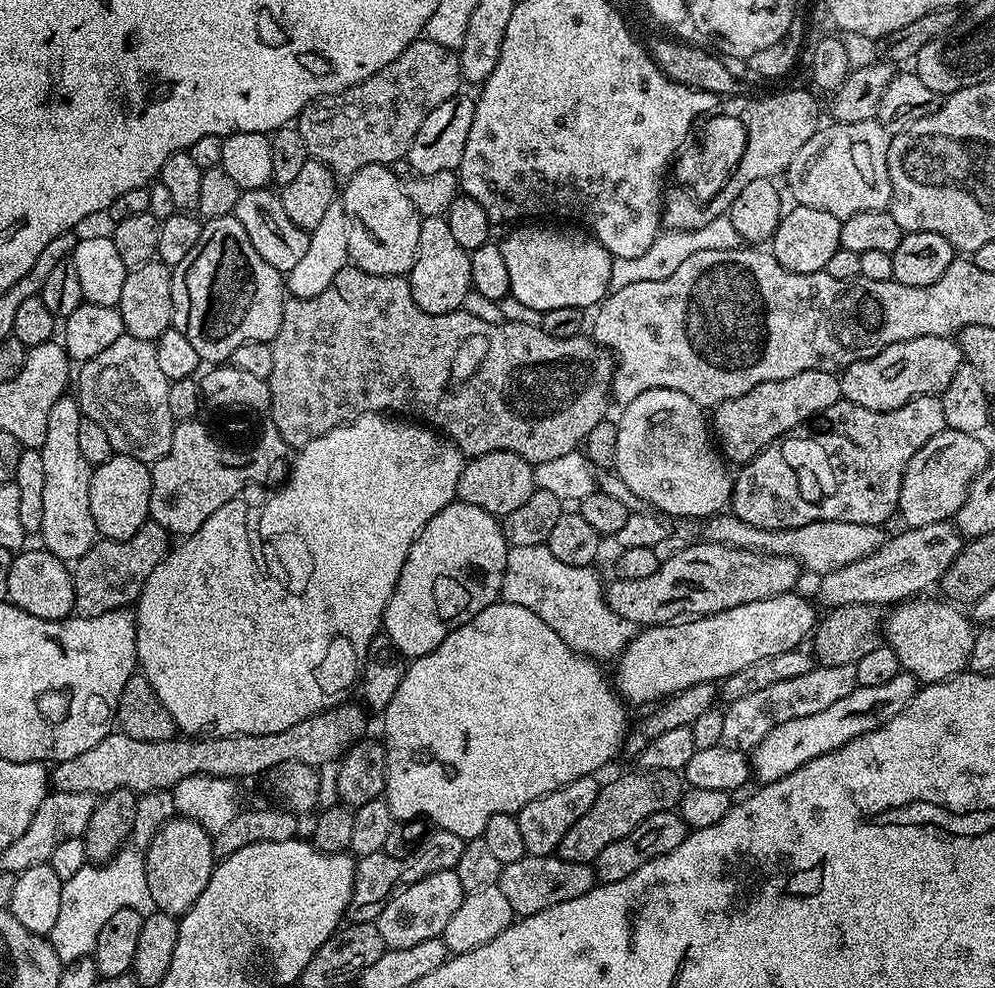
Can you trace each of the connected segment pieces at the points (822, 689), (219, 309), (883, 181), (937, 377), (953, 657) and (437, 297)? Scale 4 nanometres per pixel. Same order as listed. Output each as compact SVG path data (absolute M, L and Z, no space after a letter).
M856 665L846 666L812 666L797 676L786 678L782 682L774 682L763 690L747 695L729 703L723 709L722 738L720 742L730 750L748 754L752 749L774 730L774 726L782 726L782 722L791 722L794 718L806 718L809 714L818 714L829 706L834 706L841 698L846 698L856 687Z
M235 215L204 220L198 242L194 242L190 254L172 268L172 327L186 334L204 362L227 361L242 342L269 343L282 326L285 299L285 277L254 250L250 238L246 238L246 230L242 230L242 222L238 222Z
M877 119L849 124L825 123L817 128L810 142L806 142L806 146L802 146L802 150L798 150L798 154L794 154L793 160L790 161L786 179L793 201L802 206L814 206L814 210L826 210L826 214L834 214L841 221L862 210L887 209L892 203L892 183L888 169L891 141L889 129Z
M927 336L926 338L910 338L906 342L894 342L894 346L886 346L874 358L859 360L839 373L841 397L854 406L866 406L866 410L898 410L898 406L906 406L919 396L934 396L950 386L950 378L954 378L965 358L960 346L951 336Z
M913 598L905 600L893 607L892 612L887 613L886 619L882 624L882 636L886 641L887 647L898 654L898 662L901 669L916 677L917 681L924 684L937 684L939 680L949 680L951 676L959 676L961 672L968 668L968 659L970 650L974 650L974 638L977 629L973 621L967 615L964 616L957 605L949 602L947 599L924 600L928 598Z
M426 216L420 221L418 230L418 254L407 277L412 288L414 302L426 314L446 314L461 311L466 294L473 291L470 278L469 249L458 246L444 216Z

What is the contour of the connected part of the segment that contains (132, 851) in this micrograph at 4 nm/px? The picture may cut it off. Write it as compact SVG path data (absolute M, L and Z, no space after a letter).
M132 846L125 847L106 861L85 864L78 874L74 874L74 878L64 881L62 906L58 909L58 919L54 921L54 930L50 934L58 958L62 962L71 962L91 957L102 922L123 908L138 910L142 917L157 911L146 882L144 852Z

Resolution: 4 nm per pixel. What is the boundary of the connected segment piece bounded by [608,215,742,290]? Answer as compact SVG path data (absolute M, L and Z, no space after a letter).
M727 215L714 218L714 222L706 222L698 230L689 232L673 232L671 230L661 231L656 240L646 250L646 254L638 254L638 258L615 258L610 270L611 290L622 290L622 286L630 286L633 282L658 282L662 278L670 278L690 254L698 254L698 250L730 250L741 247L742 241L738 230L734 230L734 222Z

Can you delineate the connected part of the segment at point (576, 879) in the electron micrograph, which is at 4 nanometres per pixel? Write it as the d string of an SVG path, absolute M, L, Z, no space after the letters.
M525 854L518 862L503 865L500 870L499 888L506 894L506 902L510 902L513 913L517 917L538 914L550 906L558 906L558 902L570 902L570 898L579 898L598 881L592 864L566 862L559 854L550 856L530 856Z

